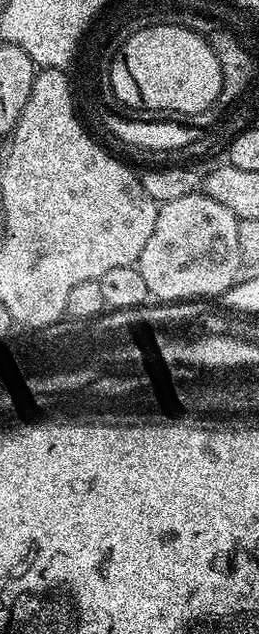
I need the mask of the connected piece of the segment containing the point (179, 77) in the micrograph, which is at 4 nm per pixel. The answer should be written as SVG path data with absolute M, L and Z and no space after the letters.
M169 24L161 25L145 26L135 34L127 36L125 42L117 47L109 66L114 98L134 110L175 110L178 114L174 114L178 116L197 116L213 102L217 102L218 93L222 91L222 73L216 60L216 52L209 41L194 30Z

